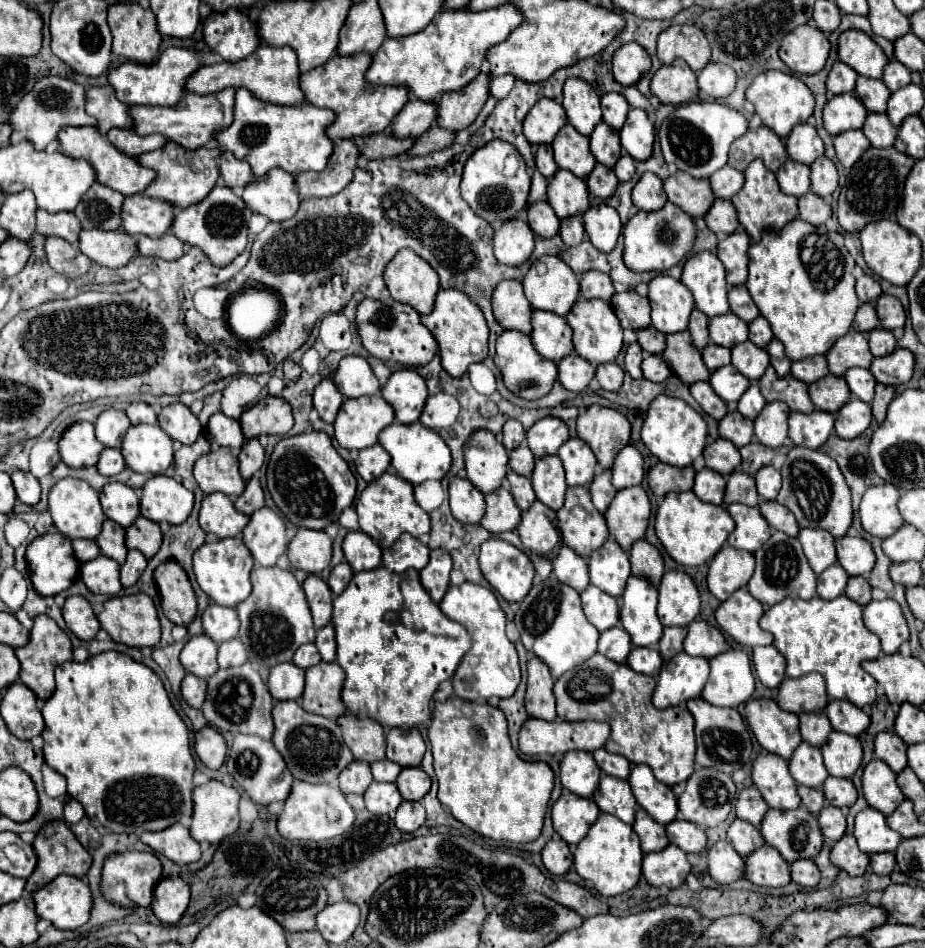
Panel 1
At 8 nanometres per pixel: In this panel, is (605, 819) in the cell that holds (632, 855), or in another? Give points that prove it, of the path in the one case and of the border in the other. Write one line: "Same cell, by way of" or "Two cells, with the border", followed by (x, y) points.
Same cell, by way of (628, 847), (619, 845)

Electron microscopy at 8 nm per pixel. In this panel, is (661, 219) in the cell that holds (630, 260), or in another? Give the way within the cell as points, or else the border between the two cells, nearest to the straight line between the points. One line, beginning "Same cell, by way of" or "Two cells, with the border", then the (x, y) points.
Same cell, by way of (632, 247)

